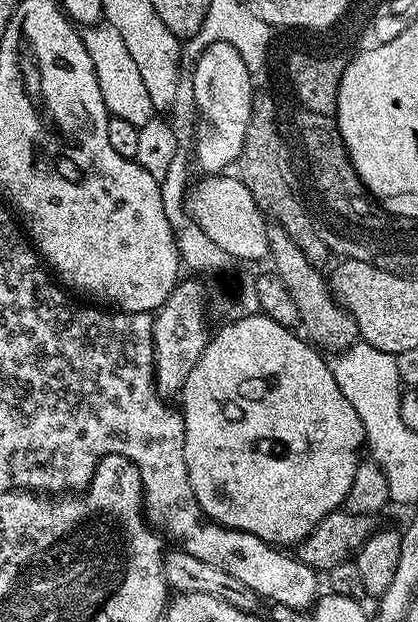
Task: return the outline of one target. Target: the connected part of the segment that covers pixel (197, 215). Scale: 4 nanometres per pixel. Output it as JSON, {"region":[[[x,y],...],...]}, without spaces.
{"region":[[[235,174],[204,175],[191,184],[187,192],[187,209],[190,217],[198,223],[199,228],[233,260],[260,259],[268,255],[267,229],[260,226],[260,215],[252,204],[254,197],[242,185]]]}

